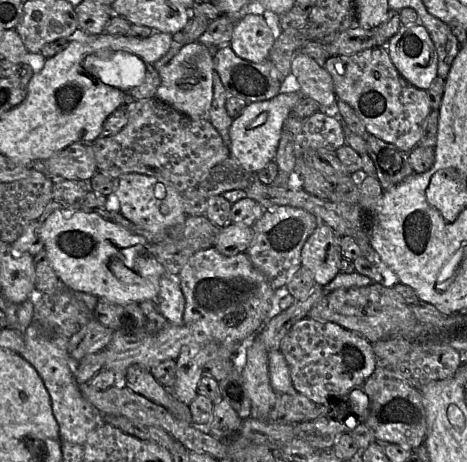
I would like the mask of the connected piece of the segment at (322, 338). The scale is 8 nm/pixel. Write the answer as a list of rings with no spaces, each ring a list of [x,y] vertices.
[[[304,318],[295,323],[285,335],[280,344],[296,391],[303,394],[316,404],[329,404],[339,399],[345,399],[356,388],[361,388],[377,367],[377,358],[373,351],[373,344],[365,337],[349,331],[340,325]]]

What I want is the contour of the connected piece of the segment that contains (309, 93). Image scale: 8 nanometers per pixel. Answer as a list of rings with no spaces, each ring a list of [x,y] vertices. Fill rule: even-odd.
[[[296,52],[291,61],[291,74],[297,79],[304,97],[315,100],[323,109],[334,106],[337,97],[332,77],[314,59]]]

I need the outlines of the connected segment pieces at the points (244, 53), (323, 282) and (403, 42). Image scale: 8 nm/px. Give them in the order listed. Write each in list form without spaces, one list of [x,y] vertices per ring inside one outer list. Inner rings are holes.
[[[252,13],[236,21],[229,45],[240,58],[262,63],[269,59],[275,39],[265,18]]]
[[[321,223],[307,238],[301,251],[301,266],[309,272],[317,286],[326,286],[340,272],[342,259],[339,236]]]
[[[420,23],[402,25],[387,42],[386,50],[401,77],[415,88],[426,91],[438,76],[434,43]]]

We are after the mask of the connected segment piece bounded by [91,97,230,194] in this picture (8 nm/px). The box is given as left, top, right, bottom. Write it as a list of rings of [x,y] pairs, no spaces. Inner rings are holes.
[[[156,97],[137,100],[127,116],[127,124],[118,133],[99,137],[91,143],[98,171],[112,179],[118,179],[127,173],[160,177],[171,183],[182,194],[188,189],[197,187],[214,166],[230,157],[229,148],[209,120],[191,119]]]

